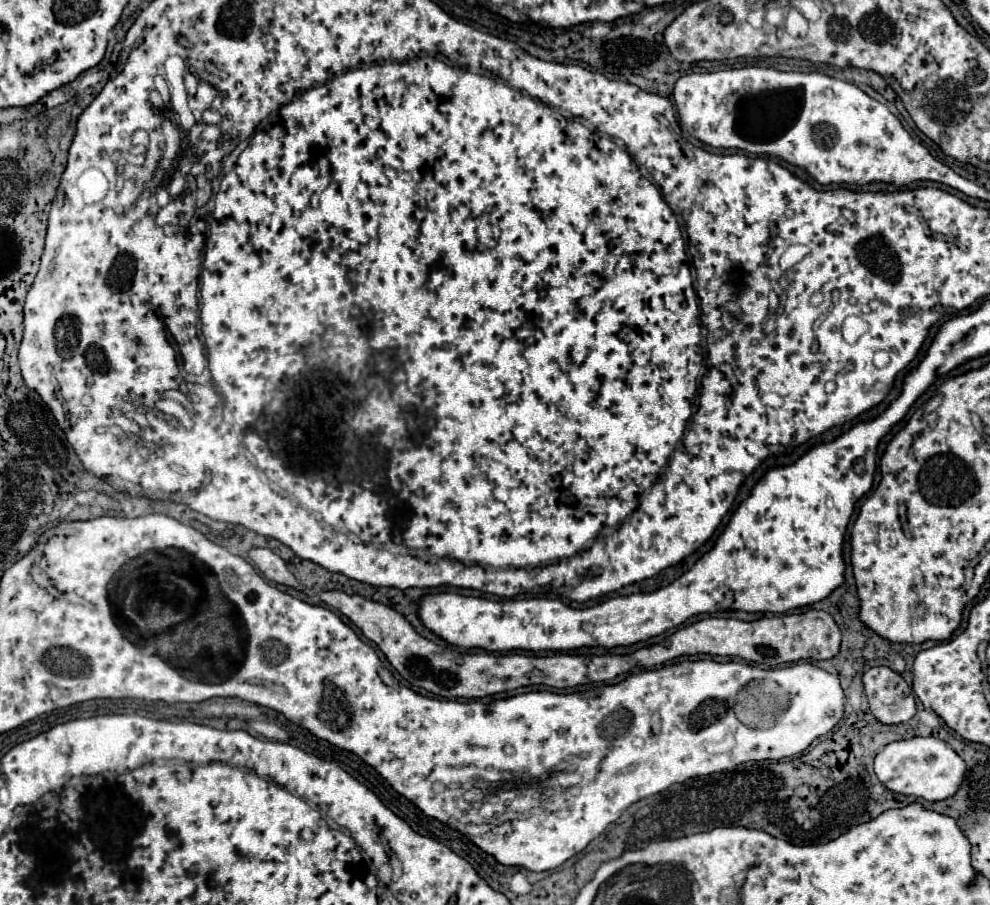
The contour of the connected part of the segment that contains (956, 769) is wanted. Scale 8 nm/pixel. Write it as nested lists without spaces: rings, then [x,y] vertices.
[[[910,738],[884,746],[874,758],[874,772],[878,780],[896,794],[924,798],[928,802],[950,798],[964,780],[964,760],[938,738]]]

